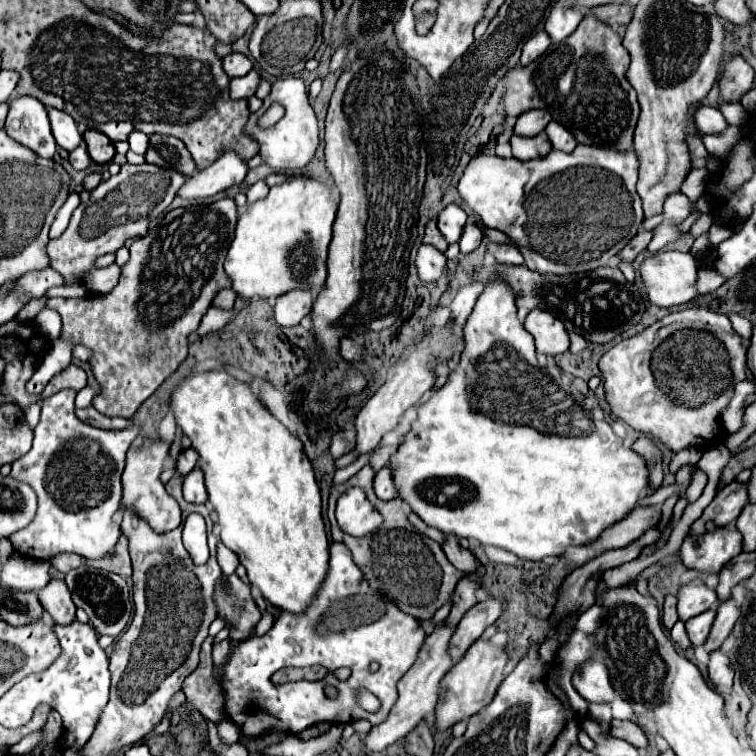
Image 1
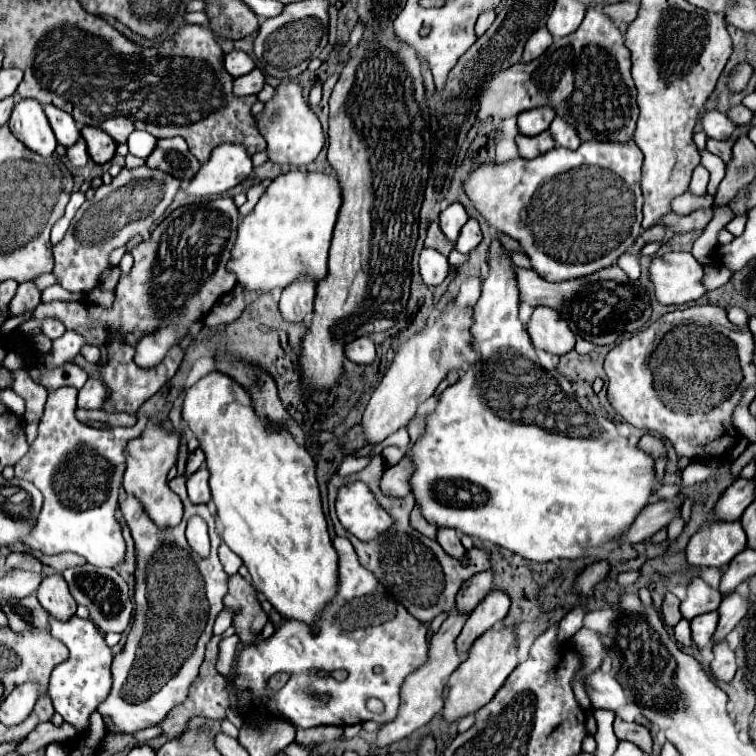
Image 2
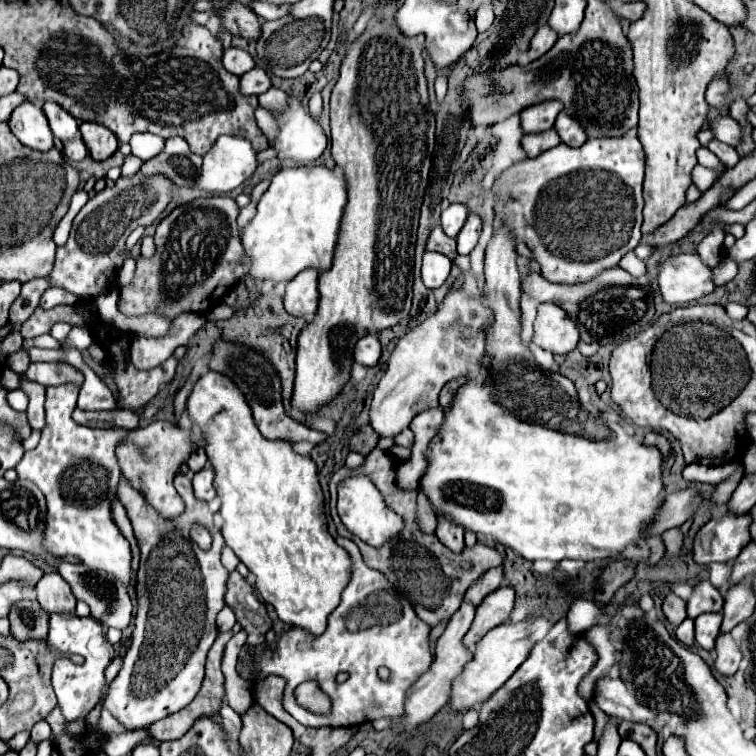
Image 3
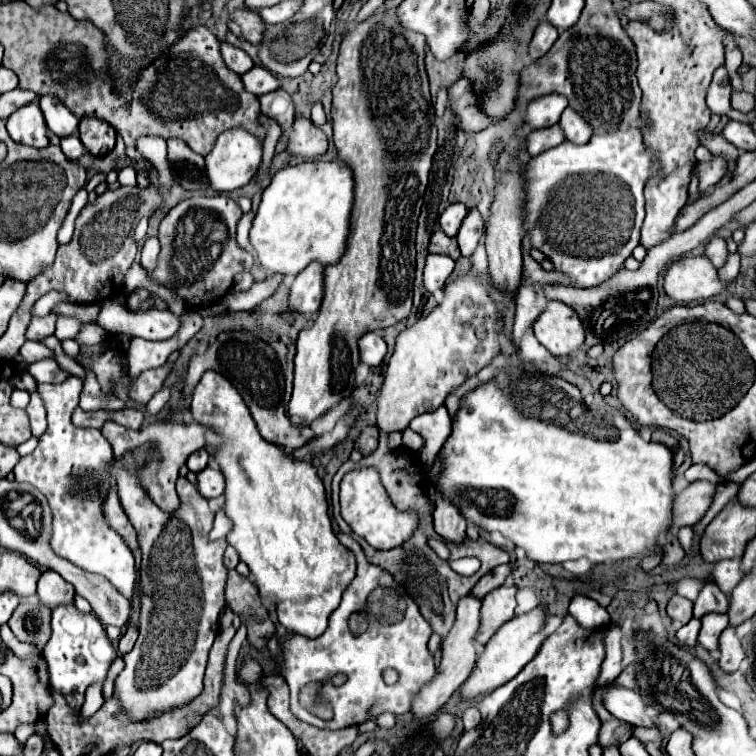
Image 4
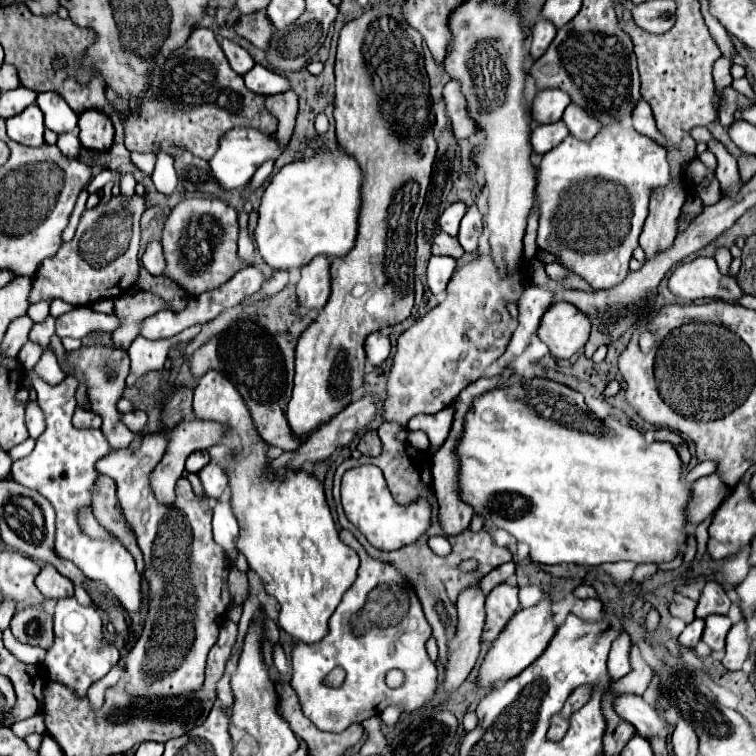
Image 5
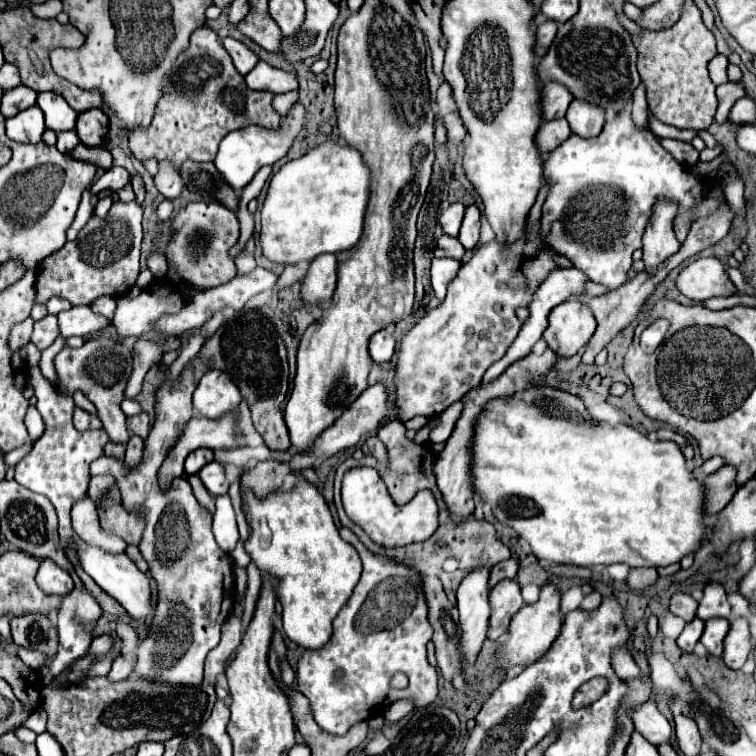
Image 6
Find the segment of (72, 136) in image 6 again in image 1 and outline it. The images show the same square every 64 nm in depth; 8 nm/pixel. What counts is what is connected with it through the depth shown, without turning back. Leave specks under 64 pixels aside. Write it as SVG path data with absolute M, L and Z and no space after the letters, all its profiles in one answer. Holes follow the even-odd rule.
M80 142L80 146L78 146L74 152L70 152L70 164L72 164L76 170L86 170L90 162L92 162L92 158L90 158L90 154L88 154L88 150L86 150L86 144Z

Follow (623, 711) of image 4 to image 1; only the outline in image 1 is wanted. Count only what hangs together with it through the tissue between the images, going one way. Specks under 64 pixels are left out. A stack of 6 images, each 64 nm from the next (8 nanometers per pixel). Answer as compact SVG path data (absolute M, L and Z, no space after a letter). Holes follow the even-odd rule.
M588 660L572 676L574 690L588 702L612 702L616 692L608 680L608 670L598 660Z

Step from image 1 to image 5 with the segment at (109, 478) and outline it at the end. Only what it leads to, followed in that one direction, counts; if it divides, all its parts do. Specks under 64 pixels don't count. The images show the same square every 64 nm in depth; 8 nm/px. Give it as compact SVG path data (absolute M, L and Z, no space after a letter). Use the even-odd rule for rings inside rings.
M30 372L30 380L38 392L38 404L46 416L46 430L36 440L34 452L14 462L12 478L32 490L38 490L54 506L56 510L56 542L54 542L56 554L74 562L88 578L104 582L126 610L138 612L140 600L142 600L142 594L140 594L142 578L136 572L132 554L118 540L88 538L80 530L80 524L78 524L80 508L90 506L94 498L96 480L100 476L96 470L96 462L110 452L110 444L100 430L78 430L72 426L72 414L74 414L74 408L78 406L76 402L78 380L74 376L66 376L66 380L62 380L56 386L46 384L44 380L34 376L34 372Z

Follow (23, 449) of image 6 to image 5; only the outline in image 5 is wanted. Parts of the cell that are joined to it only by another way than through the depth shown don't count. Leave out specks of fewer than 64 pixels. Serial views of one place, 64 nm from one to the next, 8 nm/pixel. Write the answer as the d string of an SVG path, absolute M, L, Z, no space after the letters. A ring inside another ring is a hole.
M28 438L28 440L24 440L22 444L18 444L18 446L14 446L12 450L10 450L10 456L12 456L12 460L20 460L20 458L24 458L24 456L28 456L32 450L34 450L34 444L36 444L36 440L32 440L32 438Z

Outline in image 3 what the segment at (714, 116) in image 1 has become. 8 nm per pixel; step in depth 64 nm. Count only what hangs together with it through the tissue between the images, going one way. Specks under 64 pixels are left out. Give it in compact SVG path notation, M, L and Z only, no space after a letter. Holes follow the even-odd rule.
M718 114L716 118L708 120L708 128L714 132L714 138L720 140L720 142L726 142L730 146L736 146L740 142L742 130L740 130L738 122L734 118L730 118L730 116Z

